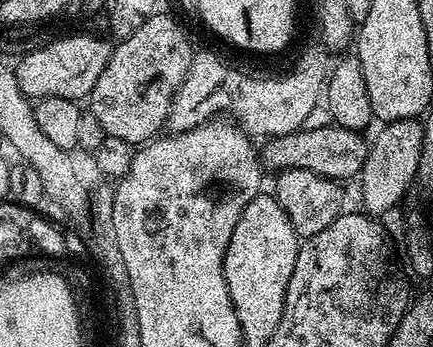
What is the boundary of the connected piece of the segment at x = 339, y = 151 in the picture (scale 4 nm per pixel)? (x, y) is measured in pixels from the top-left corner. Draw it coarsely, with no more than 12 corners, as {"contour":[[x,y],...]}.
{"contour":[[306,126],[274,136],[266,169],[302,168],[329,180],[360,177],[360,132]]}

